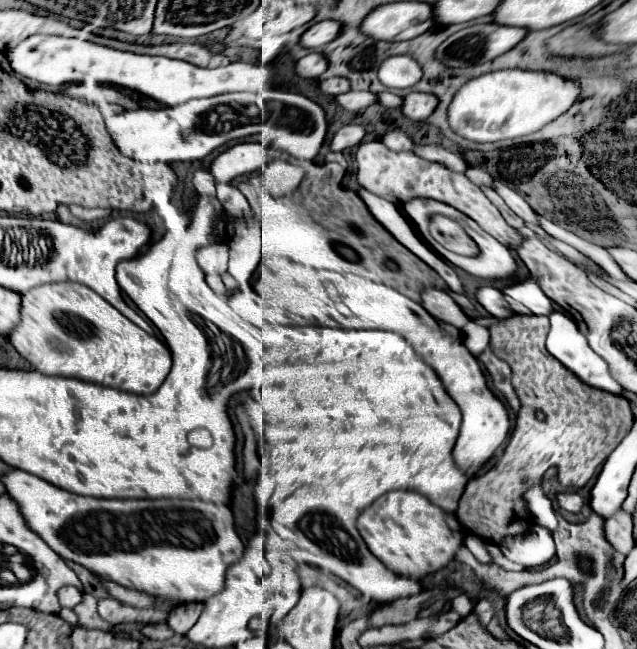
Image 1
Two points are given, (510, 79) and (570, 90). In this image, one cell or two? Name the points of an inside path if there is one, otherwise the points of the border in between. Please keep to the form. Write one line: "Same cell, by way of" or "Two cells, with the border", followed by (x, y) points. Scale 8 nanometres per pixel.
Same cell, by way of (540, 89)

